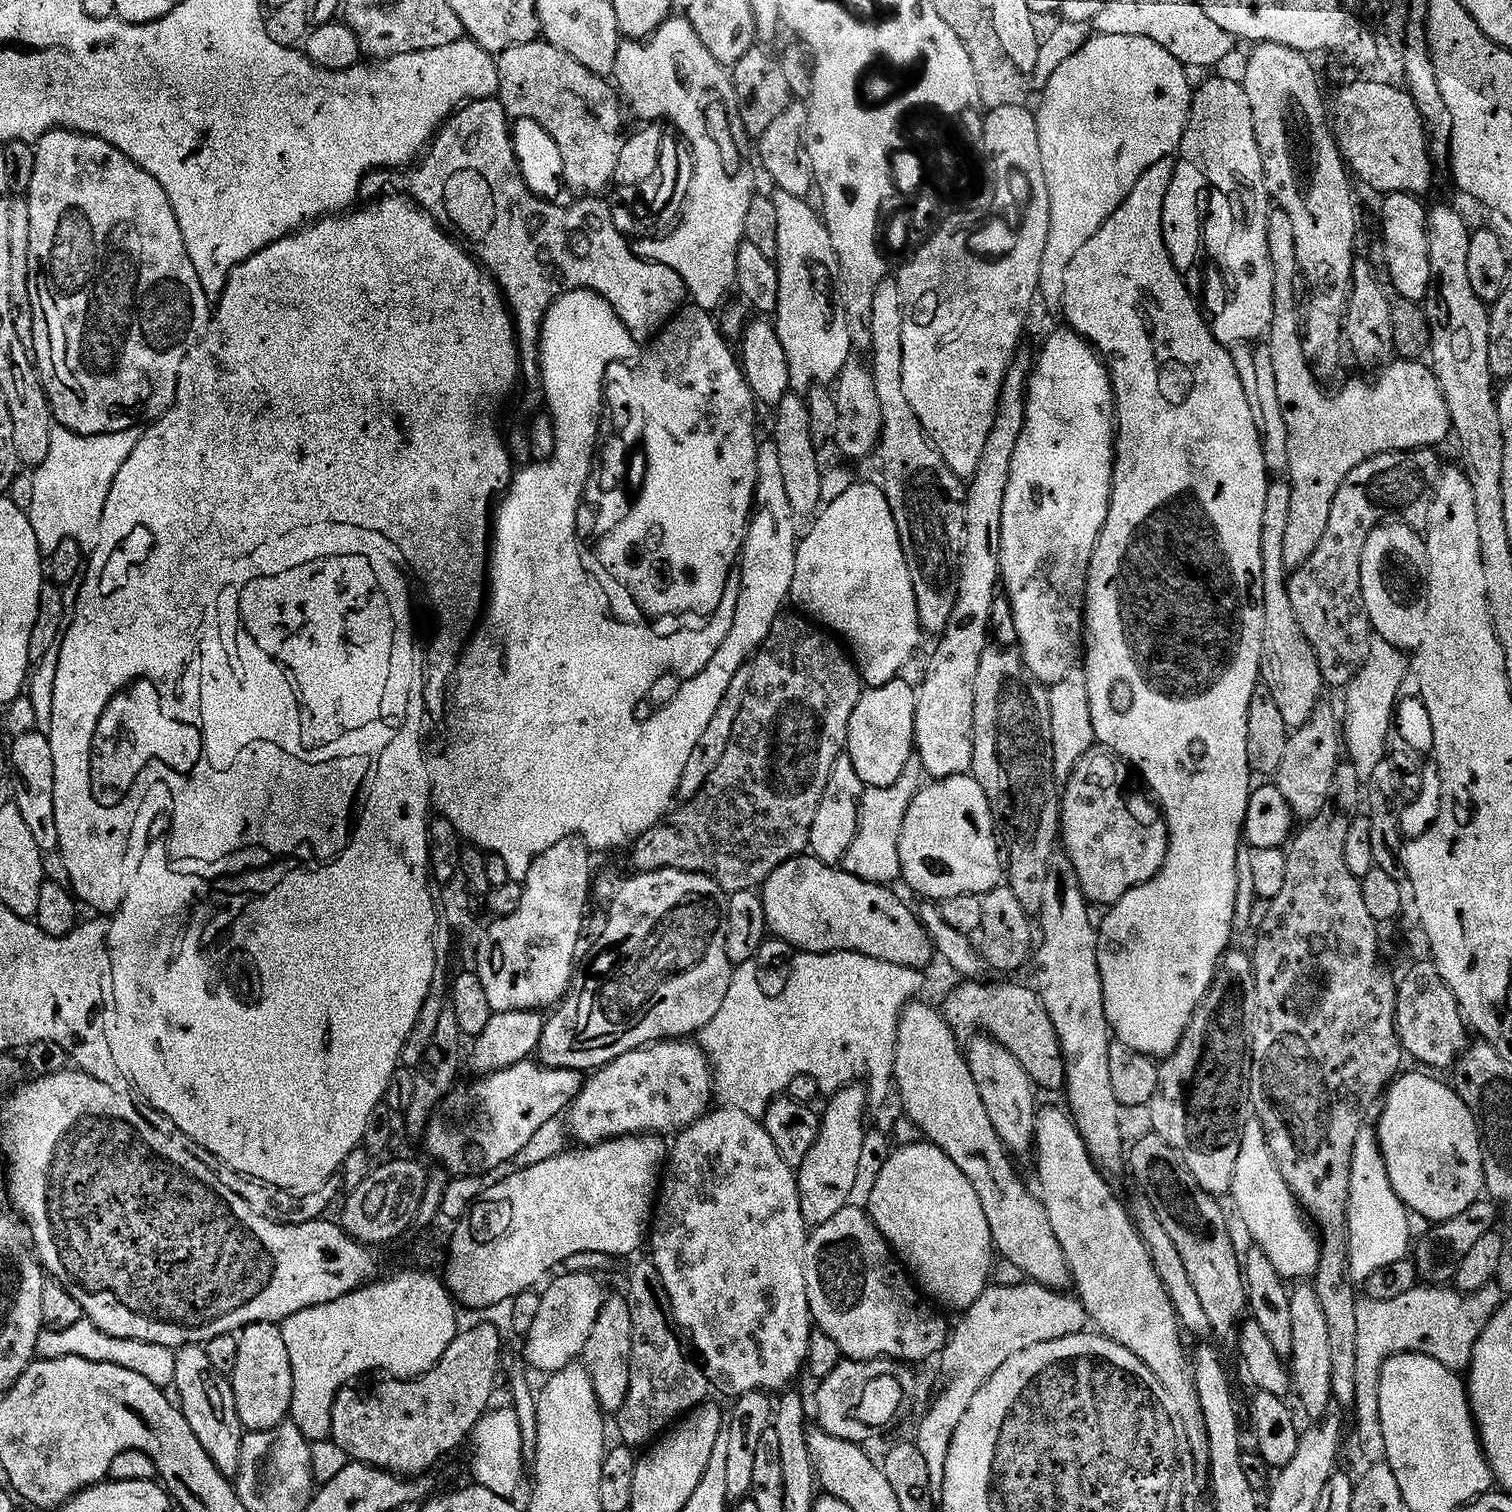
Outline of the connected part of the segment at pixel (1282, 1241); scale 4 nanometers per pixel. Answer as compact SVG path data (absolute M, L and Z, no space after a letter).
M1255 1118L1249 1120L1242 1134L1242 1150L1238 1150L1238 1166L1234 1166L1234 1182L1230 1200L1236 1203L1236 1208L1240 1211L1240 1220L1244 1223L1245 1230L1252 1235L1251 1243L1264 1251L1270 1258L1270 1262L1273 1263L1274 1270L1278 1270L1278 1274L1284 1277L1285 1281L1300 1280L1296 1282L1304 1282L1307 1281L1304 1280L1307 1276L1308 1279L1315 1277L1320 1265L1320 1241L1317 1233L1314 1231L1313 1225L1306 1219L1290 1186L1286 1186L1286 1178L1282 1178L1282 1174L1270 1154L1268 1136L1264 1132L1264 1127Z

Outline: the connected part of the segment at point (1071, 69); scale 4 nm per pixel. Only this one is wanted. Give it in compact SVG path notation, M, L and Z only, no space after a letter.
M1110 34L1102 36L1093 35L1084 46L1072 58L1062 62L1057 72L1049 80L1049 84L1042 91L1044 101L1040 104L1040 109L1035 109L1036 125L1038 126L1038 146L1042 154L1042 170L1048 183L1048 193L1050 194L1050 234L1046 238L1046 254L1042 254L1042 270L1040 271L1040 290L1038 293L1039 303L1044 303L1050 311L1059 313L1064 307L1062 294L1066 294L1066 270L1070 270L1070 262L1074 262L1074 254L1098 234L1098 230L1106 221L1112 217L1114 210L1130 194L1130 190L1142 178L1144 171L1154 162L1162 162L1175 157L1180 151L1180 143L1184 137L1184 131L1188 125L1188 116L1192 112L1192 98L1194 95L1193 85L1188 85L1189 73L1185 65L1179 64L1158 42L1150 38L1141 36L1127 36L1126 34Z

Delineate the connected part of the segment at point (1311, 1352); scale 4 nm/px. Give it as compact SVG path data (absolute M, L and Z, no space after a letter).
M1300 1286L1292 1292L1290 1311L1294 1326L1294 1350L1290 1361L1294 1396L1309 1412L1312 1418L1324 1418L1329 1415L1328 1407L1333 1407L1332 1375L1334 1361L1330 1359L1330 1329L1326 1327L1326 1313L1322 1310L1322 1302L1318 1302L1315 1287Z

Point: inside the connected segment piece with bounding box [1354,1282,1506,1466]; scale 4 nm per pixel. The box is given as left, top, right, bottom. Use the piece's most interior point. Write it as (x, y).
(1441, 1321)

